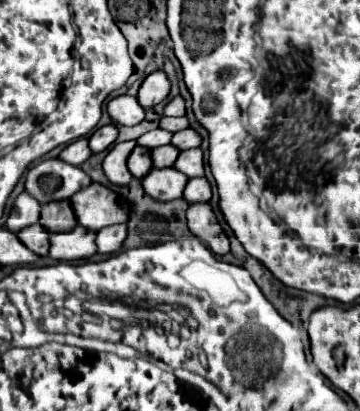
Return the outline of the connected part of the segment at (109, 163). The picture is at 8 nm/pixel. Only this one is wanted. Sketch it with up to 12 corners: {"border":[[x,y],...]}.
{"border":[[122,141],[112,147],[102,167],[114,185],[132,179],[126,161],[136,141]]}

